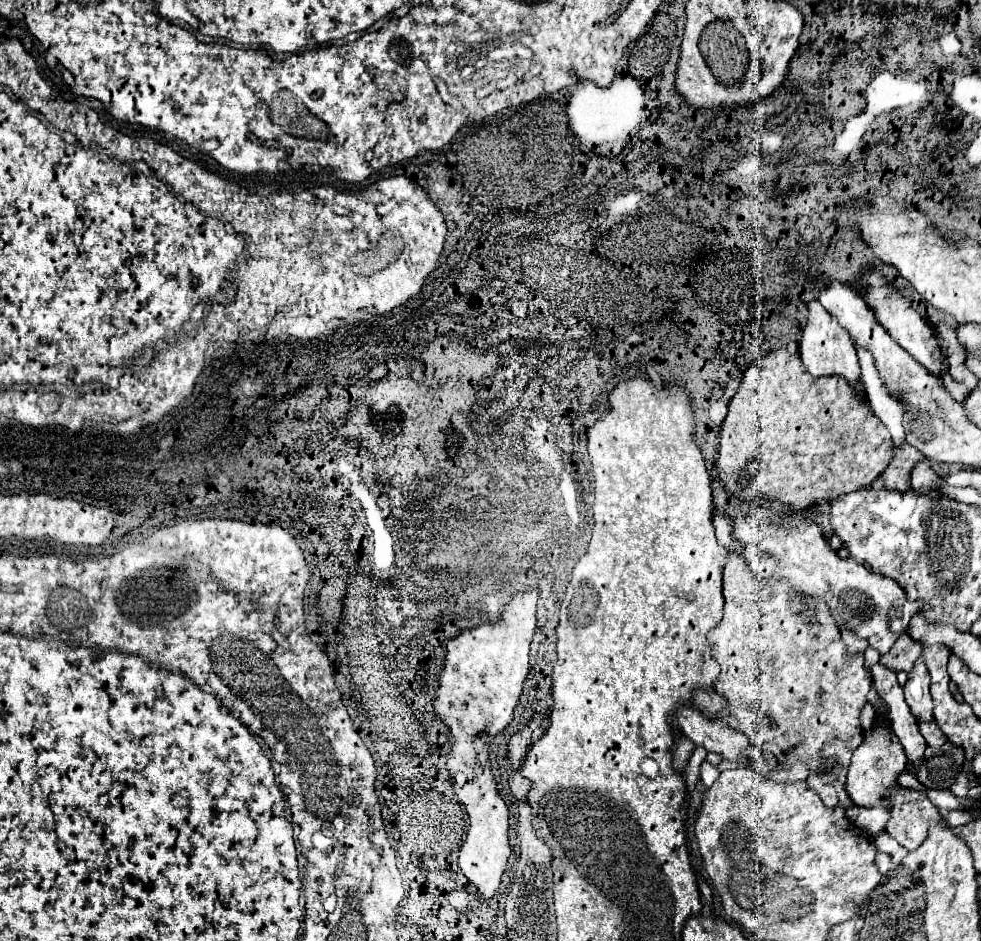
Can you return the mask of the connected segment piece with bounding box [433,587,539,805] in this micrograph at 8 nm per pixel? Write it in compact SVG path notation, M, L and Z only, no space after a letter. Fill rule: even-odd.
M531 589L531 591L517 591L511 595L511 599L507 601L501 617L495 623L481 623L473 629L461 629L455 637L447 639L445 643L445 661L439 673L439 687L437 687L437 695L433 701L433 709L437 713L437 717L449 727L449 757L447 757L447 771L451 777L455 775L463 775L465 783L455 787L457 789L457 797L461 803L465 805L489 805L489 799L497 799L497 787L495 787L495 777L491 775L491 767L489 767L489 743L491 739L501 733L513 719L513 709L519 701L521 695L521 685L529 673L529 643L535 631L535 607L539 601L539 589ZM477 733L483 733L483 751L475 751L473 745L473 737Z

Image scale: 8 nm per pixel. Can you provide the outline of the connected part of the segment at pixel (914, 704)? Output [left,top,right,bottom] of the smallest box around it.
[905,657,933,721]

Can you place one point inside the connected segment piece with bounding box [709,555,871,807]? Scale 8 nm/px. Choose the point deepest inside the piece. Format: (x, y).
(787, 681)

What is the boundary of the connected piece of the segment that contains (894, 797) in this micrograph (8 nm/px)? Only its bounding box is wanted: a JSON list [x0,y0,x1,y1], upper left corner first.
[885,785,937,851]

